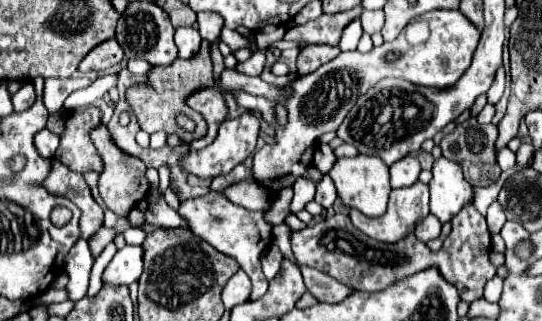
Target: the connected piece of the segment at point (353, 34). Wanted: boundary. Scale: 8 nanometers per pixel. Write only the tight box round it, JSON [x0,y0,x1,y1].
[339,19,363,51]

